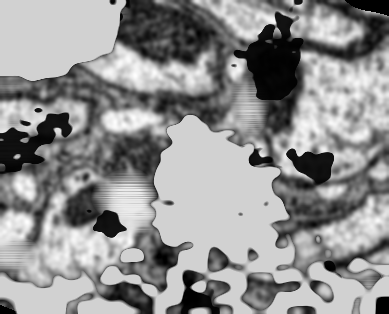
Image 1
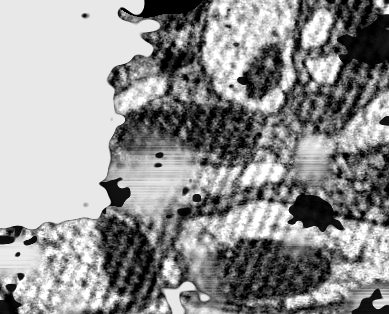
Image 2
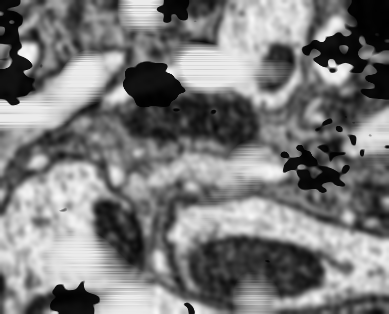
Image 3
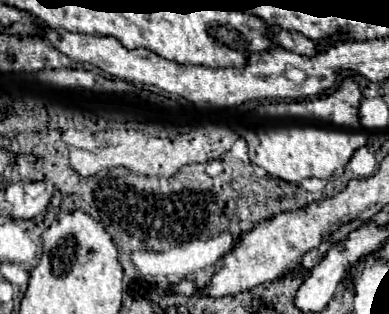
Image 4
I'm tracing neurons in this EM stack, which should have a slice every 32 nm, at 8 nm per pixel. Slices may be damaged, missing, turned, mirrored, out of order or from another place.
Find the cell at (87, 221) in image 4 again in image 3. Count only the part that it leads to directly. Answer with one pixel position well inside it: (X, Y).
(265, 30)

